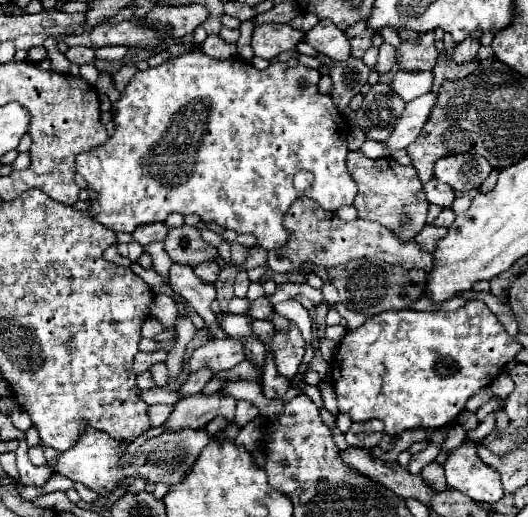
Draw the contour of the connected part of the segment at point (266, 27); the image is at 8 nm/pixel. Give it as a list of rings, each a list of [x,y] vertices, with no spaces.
[[[258,24],[252,34],[252,50],[256,56],[272,60],[282,52],[292,52],[304,40],[304,32],[290,24]]]

